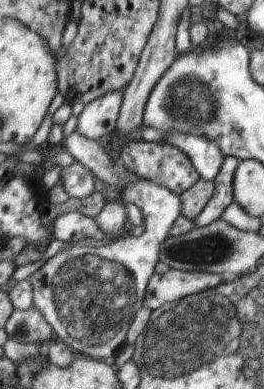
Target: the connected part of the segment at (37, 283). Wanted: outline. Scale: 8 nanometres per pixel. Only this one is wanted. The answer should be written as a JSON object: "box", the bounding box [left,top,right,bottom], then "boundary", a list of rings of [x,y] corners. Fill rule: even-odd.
{"box":[28,179,182,365],"boundary":[[[138,179],[134,183],[126,183],[120,191],[120,198],[124,205],[130,203],[136,206],[142,215],[142,234],[137,238],[116,238],[104,245],[88,246],[75,245],[70,242],[68,249],[58,251],[50,259],[42,263],[33,275],[28,277],[32,287],[32,306],[40,311],[42,318],[58,339],[72,351],[87,357],[94,357],[99,361],[108,361],[116,365],[116,357],[124,353],[128,329],[136,318],[136,313],[144,309],[144,293],[147,293],[148,281],[152,273],[156,273],[156,265],[159,263],[160,245],[167,240],[168,231],[177,217],[180,215],[182,199],[172,193],[166,186],[156,185],[146,179]]]}

